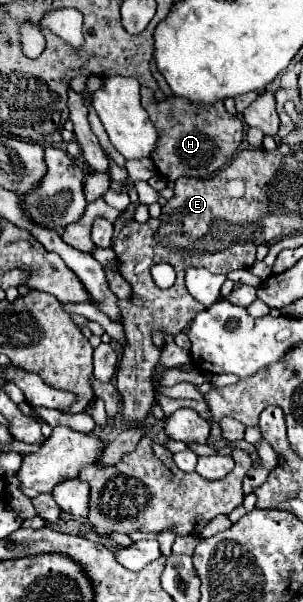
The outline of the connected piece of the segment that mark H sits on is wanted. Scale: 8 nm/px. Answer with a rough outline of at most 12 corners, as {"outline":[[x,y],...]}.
{"outline":[[178,96],[144,110],[152,160],[174,182],[210,178],[238,150],[244,122],[222,102]]}

